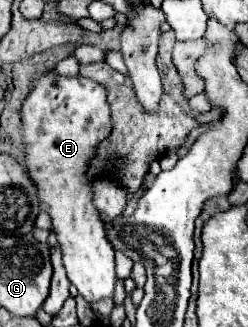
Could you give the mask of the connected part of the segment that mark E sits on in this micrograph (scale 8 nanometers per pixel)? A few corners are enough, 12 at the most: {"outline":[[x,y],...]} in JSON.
{"outline":[[46,72],[22,104],[30,178],[68,280],[112,300],[114,248],[84,176],[106,90]]}

